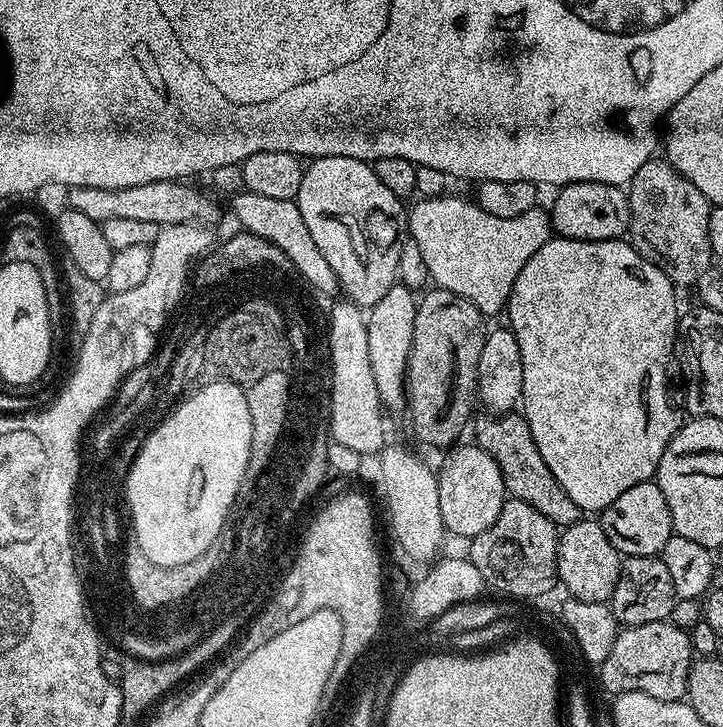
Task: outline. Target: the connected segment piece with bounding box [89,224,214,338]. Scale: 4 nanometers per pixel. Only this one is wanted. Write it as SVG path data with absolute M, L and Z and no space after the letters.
M165 224L160 229L158 238L150 245L150 270L146 270L146 278L142 283L134 286L134 290L122 290L105 295L98 306L89 328L96 324L116 330L118 336L130 332L130 322L137 330L143 328L163 329L168 316L173 315L176 304L184 295L186 276L193 267L192 259L203 257L213 247L213 229L198 224Z

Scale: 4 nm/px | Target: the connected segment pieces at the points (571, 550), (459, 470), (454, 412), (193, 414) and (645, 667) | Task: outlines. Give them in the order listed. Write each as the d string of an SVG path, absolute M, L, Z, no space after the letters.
M581 518L563 529L559 537L556 575L560 582L566 584L571 599L608 604L614 594L614 586L618 586L622 557L610 538L606 538L606 530L602 530L599 519Z
M475 442L457 443L443 453L444 461L438 467L438 506L442 510L444 531L448 534L477 536L490 526L502 510L506 499L498 462L486 454Z
M433 287L432 292L425 291L419 297L414 318L414 338L410 346L408 375L404 377L406 393L406 412L409 412L408 424L412 432L424 444L432 448L447 449L461 439L464 427L472 416L472 403L478 400L476 375L478 358L482 358L482 346L486 335L486 318L466 298L454 294L445 288Z
M230 381L201 383L198 388L192 397L189 395L184 399L176 417L168 420L166 427L152 436L150 450L144 452L142 466L137 466L134 474L136 512L131 519L137 549L158 566L182 566L194 562L194 558L218 538L246 474L251 454L250 406L245 389Z
M671 620L646 622L633 628L621 627L606 662L598 666L600 680L611 694L650 694L662 702L683 701L688 695L688 675L694 659L692 637Z

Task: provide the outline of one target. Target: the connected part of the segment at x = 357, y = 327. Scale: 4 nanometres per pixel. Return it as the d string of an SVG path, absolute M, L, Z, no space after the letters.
M340 298L335 301L336 305L332 308L332 316L327 317L327 335L328 344L331 348L331 408L328 416L328 427L330 429L330 436L333 441L342 446L347 446L349 450L358 450L358 454L362 458L368 458L368 456L375 457L377 454L384 451L386 447L386 441L384 441L384 416L385 413L382 411L382 405L378 398L378 388L374 386L374 374L370 371L370 350L366 346L366 326L368 321L365 313L361 310L357 304L353 304L351 300L347 298Z

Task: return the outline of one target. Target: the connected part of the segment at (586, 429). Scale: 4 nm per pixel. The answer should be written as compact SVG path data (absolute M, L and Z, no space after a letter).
M553 238L547 240L522 266L522 274L512 287L506 309L507 323L510 325L514 338L518 338L518 350L522 350L522 394L520 404L524 421L530 426L530 434L542 454L546 458L546 466L550 466L550 474L558 478L558 486L574 498L574 502L585 513L599 514L603 512L614 498L620 497L630 486L638 486L638 482L646 482L655 477L658 462L674 434L680 428L682 417L672 409L668 401L668 359L672 356L672 343L676 340L676 292L673 282L641 256L631 243L623 239L615 240L565 240Z

